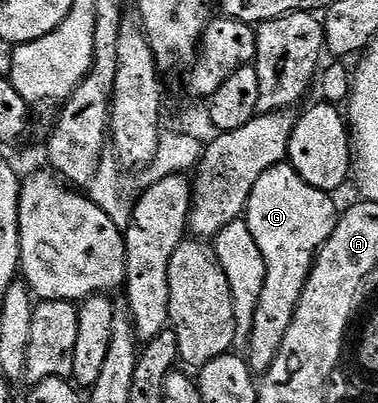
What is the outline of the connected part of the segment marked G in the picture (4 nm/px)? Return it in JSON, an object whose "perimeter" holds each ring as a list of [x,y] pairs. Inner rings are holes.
{"perimeter":[[[289,163],[266,170],[253,186],[244,218],[248,229],[252,229],[252,237],[256,237],[256,246],[266,266],[248,344],[248,362],[255,376],[265,375],[272,365],[304,293],[310,268],[319,249],[332,237],[339,216],[333,199],[329,192],[308,185]]]}

